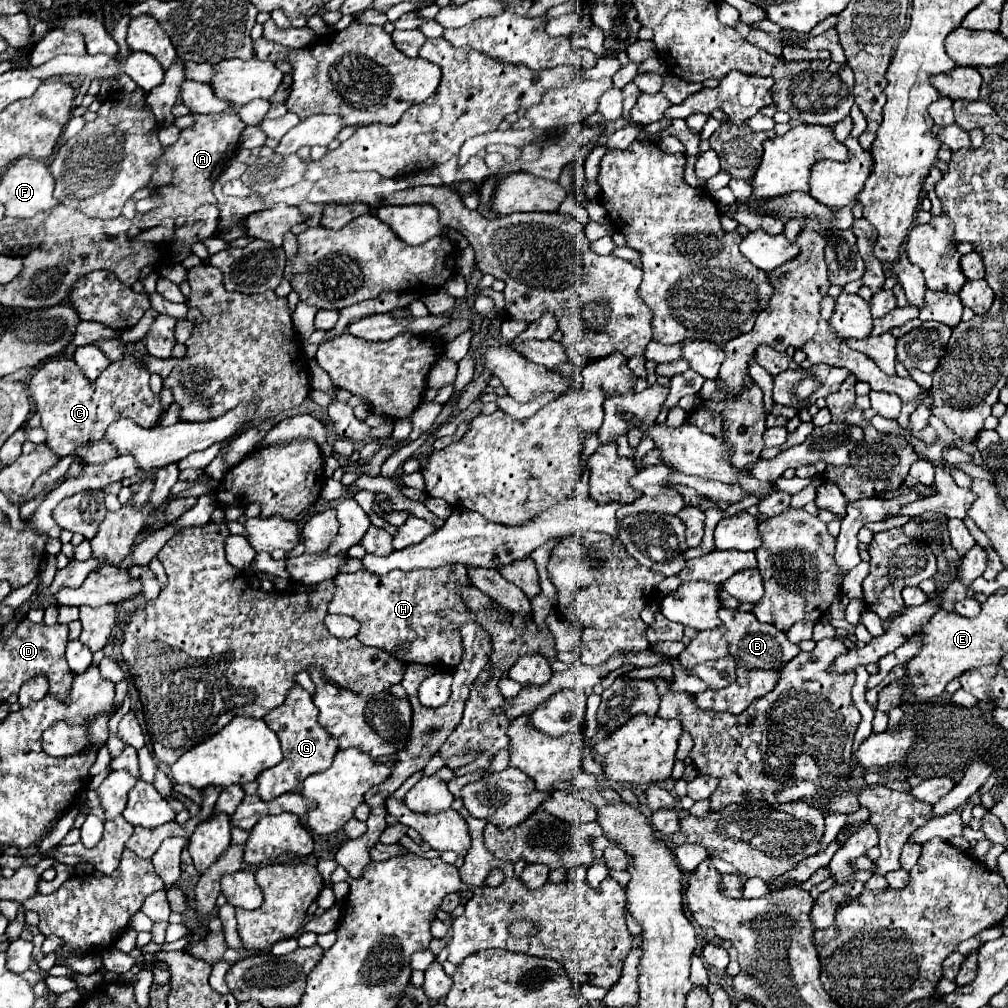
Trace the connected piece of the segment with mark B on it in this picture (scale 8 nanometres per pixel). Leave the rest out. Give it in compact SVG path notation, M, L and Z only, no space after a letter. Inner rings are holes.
M720 608L718 618L722 620L722 624L716 626L714 630L702 630L694 640L690 640L690 644L678 656L678 660L684 668L694 668L696 664L702 664L708 660L732 656L736 662L736 680L720 690L708 688L700 694L694 694L694 702L698 704L698 708L704 708L704 710L740 714L754 700L766 696L774 688L774 684L778 684L778 668L790 662L800 652L800 646L790 644L788 636L782 630L774 628L774 624L758 622L756 616L750 612L740 612L736 608Z

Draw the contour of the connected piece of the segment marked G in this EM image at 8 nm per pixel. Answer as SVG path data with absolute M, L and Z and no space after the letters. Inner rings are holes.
M294 686L288 696L286 702L278 708L274 708L270 714L264 716L264 722L276 732L276 736L280 738L282 744L282 752L284 752L284 760L274 766L268 768L266 772L258 774L258 796L266 802L274 800L280 794L286 792L294 792L302 786L302 782L316 772L324 772L326 768L330 768L334 754L338 752L338 742L330 740L330 736L326 734L326 730L318 724L318 708L312 702L312 696L302 688L302 686Z

